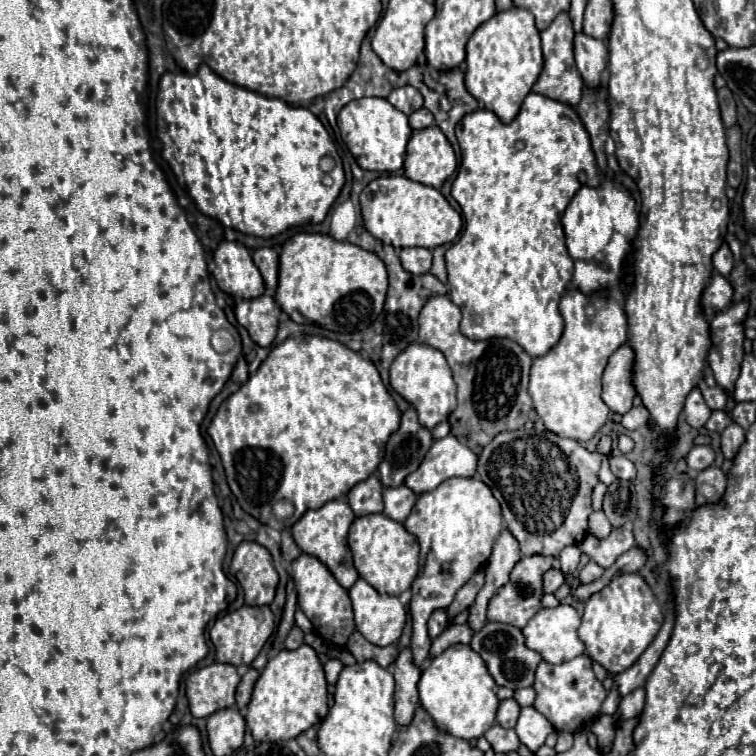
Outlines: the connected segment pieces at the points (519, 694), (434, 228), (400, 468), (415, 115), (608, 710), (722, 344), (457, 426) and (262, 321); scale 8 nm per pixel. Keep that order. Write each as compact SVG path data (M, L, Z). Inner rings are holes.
M533 687L517 689L517 691L515 691L515 699L517 699L517 703L519 703L521 707L529 707L529 705L533 705L533 701L535 701L535 689L533 689Z
M385 175L373 179L361 193L361 215L365 229L379 241L389 241L393 247L425 247L433 249L445 243L451 243L459 231L461 231L461 215L449 205L449 201L437 191L435 187L427 187L423 183L417 183L413 179L407 179L405 175Z
M409 407L403 411L399 429L391 435L385 447L383 463L379 465L379 479L385 487L403 485L405 477L419 467L431 449L433 435L417 421L417 411Z
M421 107L409 115L409 125L413 129L425 129L425 127L431 127L433 123L435 123L435 119L433 119L431 111L427 111L425 107Z
M613 685L613 687L611 687L611 691L609 691L609 695L607 695L602 704L601 713L613 715L613 713L617 711L617 707L619 707L619 701L621 701L621 695L619 695L617 687Z
M747 301L721 311L711 323L711 351L707 355L709 367L713 371L715 383L727 391L727 407L731 413L735 409L735 399L731 399L731 387L739 377L739 363L743 361L743 321L747 317Z
M447 295L431 297L419 313L419 341L439 349L457 383L457 409L449 415L451 433L473 453L481 453L501 431L515 431L527 421L531 397L527 393L533 359L511 339L471 341L459 331L461 311Z
M267 293L255 299L241 301L235 307L235 317L239 325L243 325L249 331L251 339L261 347L269 347L273 343L277 335L279 315L281 315L281 307Z

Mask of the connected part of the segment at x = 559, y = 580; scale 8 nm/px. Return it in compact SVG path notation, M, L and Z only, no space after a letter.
M553 567L543 575L543 583L545 583L545 593L555 593L565 583L565 575Z

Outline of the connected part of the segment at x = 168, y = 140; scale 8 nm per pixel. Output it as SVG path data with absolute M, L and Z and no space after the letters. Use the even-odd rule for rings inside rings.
M205 63L197 71L199 77L197 73L165 73L161 77L157 93L157 135L163 143L163 153L185 153L185 185L199 211L231 229L257 237L273 237L303 223L321 223L345 183L341 159L323 123L307 107L295 107L283 99L263 97L233 85L213 73ZM327 155L335 161L335 167L323 173L319 161Z

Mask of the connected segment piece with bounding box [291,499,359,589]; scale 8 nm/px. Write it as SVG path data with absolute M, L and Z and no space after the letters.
M333 499L329 503L325 503L323 507L315 509L315 511L307 511L293 527L291 527L291 533L293 533L293 539L295 543L299 545L299 549L303 553L309 553L309 555L315 555L319 561L323 561L327 565L327 569L335 575L335 579L339 581L339 585L343 589L349 589L359 573L357 569L353 567L353 559L351 559L351 551L349 551L349 545L347 545L347 531L351 527L355 519L355 513L351 511L349 503L345 499Z

